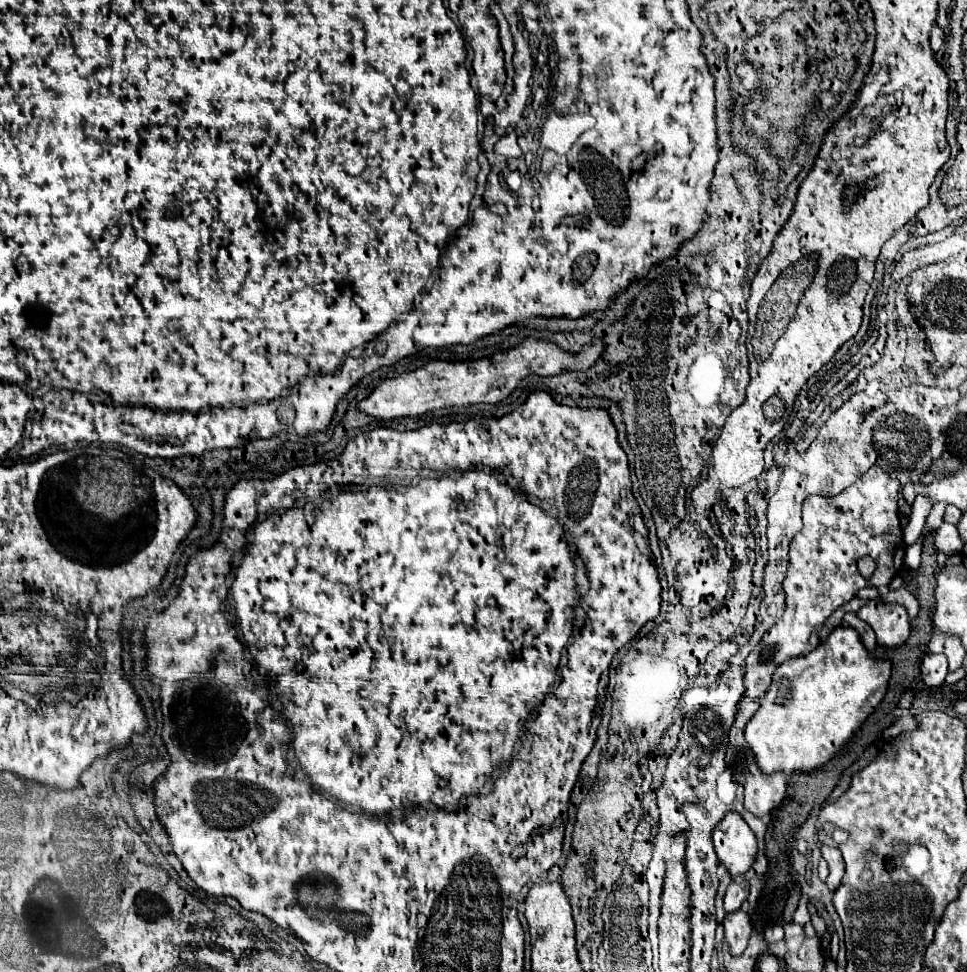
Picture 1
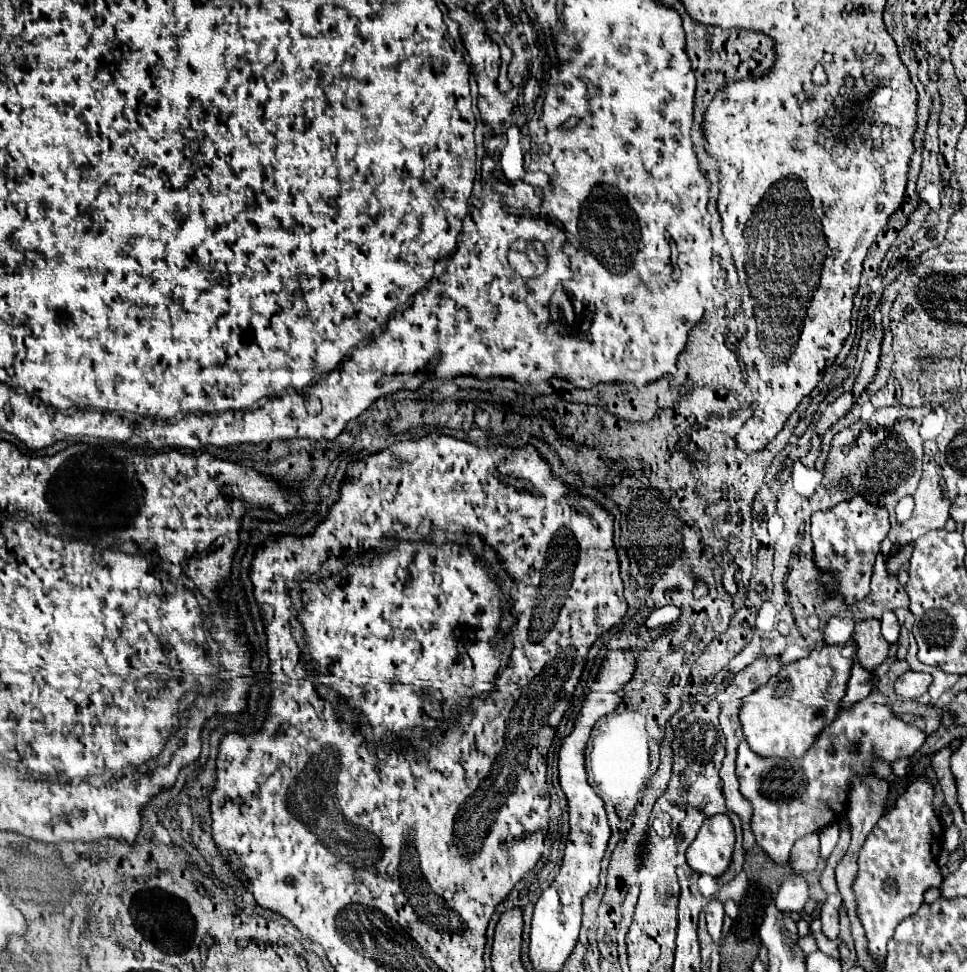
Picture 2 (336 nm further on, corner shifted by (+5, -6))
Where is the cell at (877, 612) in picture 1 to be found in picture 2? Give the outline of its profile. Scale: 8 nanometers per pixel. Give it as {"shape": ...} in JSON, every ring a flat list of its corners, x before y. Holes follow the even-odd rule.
{"shape":[[862,619,856,623,852,639,858,645,858,661,868,671,876,669,888,657,888,641,880,633,878,619]]}

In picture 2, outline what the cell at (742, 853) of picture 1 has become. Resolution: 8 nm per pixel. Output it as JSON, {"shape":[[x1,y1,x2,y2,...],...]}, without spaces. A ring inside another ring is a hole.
{"shape":[[728,815,708,817,686,851,688,865,698,873,720,877,732,863,734,843,736,833,730,817]]}

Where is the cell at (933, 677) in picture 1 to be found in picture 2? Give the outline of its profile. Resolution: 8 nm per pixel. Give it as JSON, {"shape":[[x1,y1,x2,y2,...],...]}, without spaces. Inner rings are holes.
{"shape":[[906,671,904,675,900,675,896,679,896,693,900,695,900,699,918,699,920,695,924,695,928,691,932,683,932,675,930,673,914,673,914,671]]}

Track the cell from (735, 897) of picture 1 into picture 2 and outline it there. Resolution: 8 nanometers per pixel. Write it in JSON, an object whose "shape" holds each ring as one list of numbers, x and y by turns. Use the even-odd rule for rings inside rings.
{"shape":[[710,901,706,907,706,925,708,933,712,939,718,943,720,941,720,931,722,931,722,919,724,919,724,903,722,901]]}

